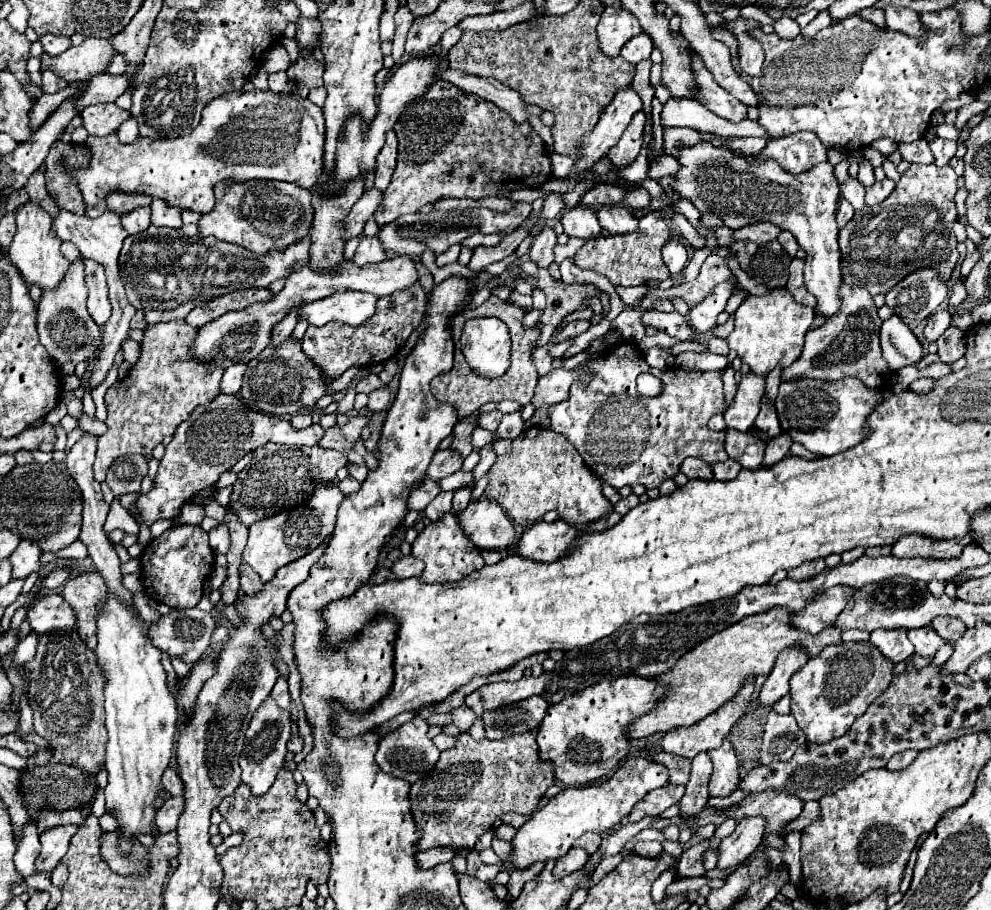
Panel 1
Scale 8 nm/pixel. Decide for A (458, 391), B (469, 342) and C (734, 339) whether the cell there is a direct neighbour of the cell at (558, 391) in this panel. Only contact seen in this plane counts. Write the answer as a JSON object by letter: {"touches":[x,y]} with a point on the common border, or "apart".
{"A":{"touches":[534,390]},"B":"apart","C":"apart"}

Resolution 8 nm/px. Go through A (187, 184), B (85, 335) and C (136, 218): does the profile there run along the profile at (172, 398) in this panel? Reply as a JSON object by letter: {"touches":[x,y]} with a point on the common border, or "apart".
{"A":"apart","B":"apart","C":"apart"}

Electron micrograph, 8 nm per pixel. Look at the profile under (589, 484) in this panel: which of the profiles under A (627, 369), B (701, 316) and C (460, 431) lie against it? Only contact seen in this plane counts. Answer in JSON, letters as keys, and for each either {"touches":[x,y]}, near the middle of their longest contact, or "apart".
{"A":{"touches":[576,451]},"B":"apart","C":"apart"}

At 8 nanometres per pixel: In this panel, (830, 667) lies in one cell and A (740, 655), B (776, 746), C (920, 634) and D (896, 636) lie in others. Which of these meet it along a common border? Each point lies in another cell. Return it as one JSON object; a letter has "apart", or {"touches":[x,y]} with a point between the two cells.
{"A":{"touches":[824,648]},"B":{"touches":[798,726]},"C":"apart","D":{"touches":[880,652]}}

